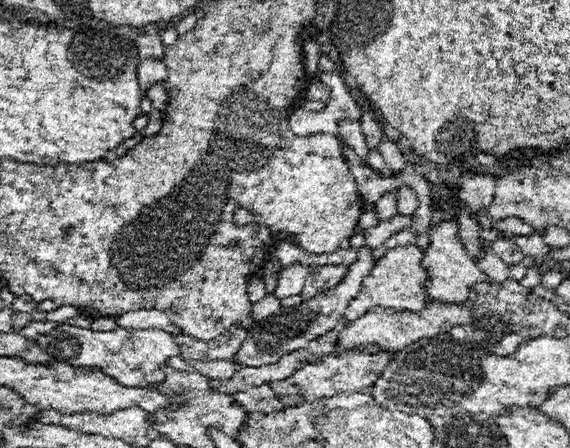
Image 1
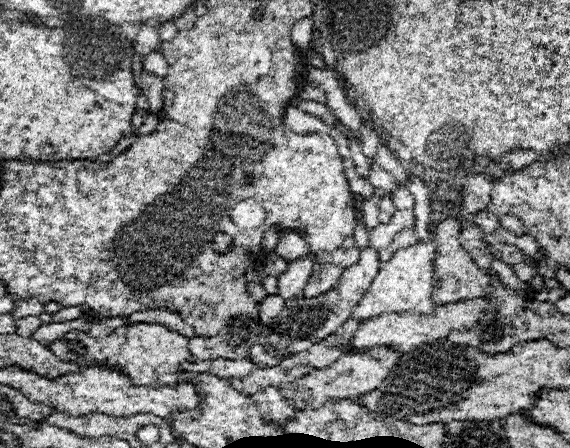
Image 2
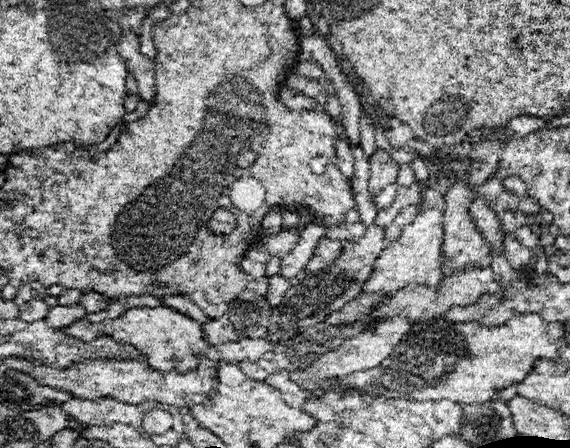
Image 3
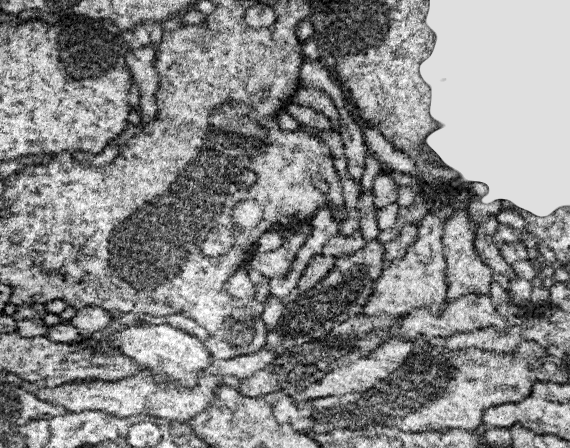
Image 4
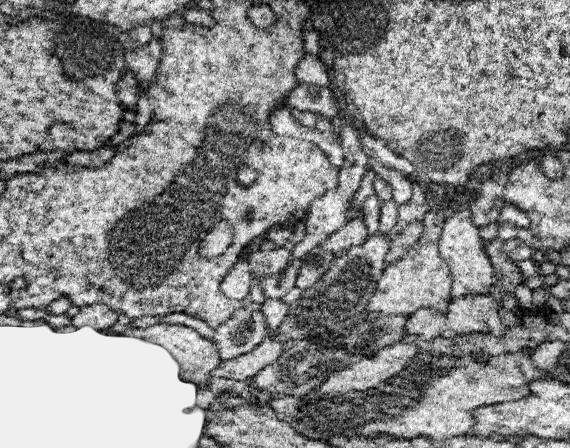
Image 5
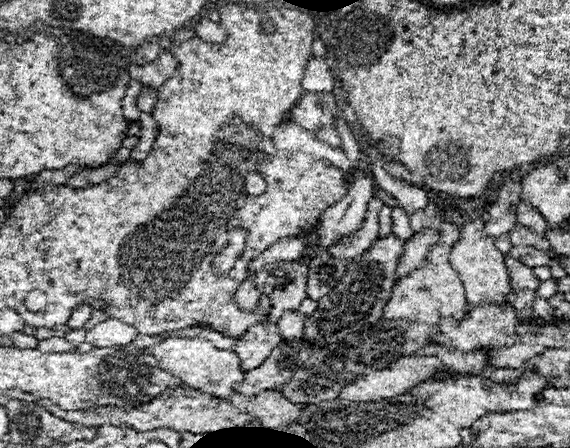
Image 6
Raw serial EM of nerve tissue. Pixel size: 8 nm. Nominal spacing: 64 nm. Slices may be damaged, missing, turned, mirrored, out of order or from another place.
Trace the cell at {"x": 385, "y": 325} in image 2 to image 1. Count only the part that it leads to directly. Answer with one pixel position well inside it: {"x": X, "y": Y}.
{"x": 391, "y": 331}

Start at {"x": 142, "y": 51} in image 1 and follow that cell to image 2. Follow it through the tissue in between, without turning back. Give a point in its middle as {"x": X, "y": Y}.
{"x": 147, "y": 41}

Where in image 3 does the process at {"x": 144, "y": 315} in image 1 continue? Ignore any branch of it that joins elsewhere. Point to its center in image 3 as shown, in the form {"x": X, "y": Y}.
{"x": 181, "y": 304}

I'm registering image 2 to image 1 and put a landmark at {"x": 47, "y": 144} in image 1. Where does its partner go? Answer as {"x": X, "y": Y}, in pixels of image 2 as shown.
{"x": 48, "y": 144}

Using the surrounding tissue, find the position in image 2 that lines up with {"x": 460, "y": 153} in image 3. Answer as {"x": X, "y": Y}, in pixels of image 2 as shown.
{"x": 458, "y": 184}

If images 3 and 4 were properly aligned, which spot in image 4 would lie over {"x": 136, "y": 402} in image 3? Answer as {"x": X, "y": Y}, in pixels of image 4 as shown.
{"x": 126, "y": 415}

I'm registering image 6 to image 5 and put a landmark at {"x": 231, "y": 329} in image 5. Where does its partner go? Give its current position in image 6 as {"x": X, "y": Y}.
{"x": 245, "y": 342}

